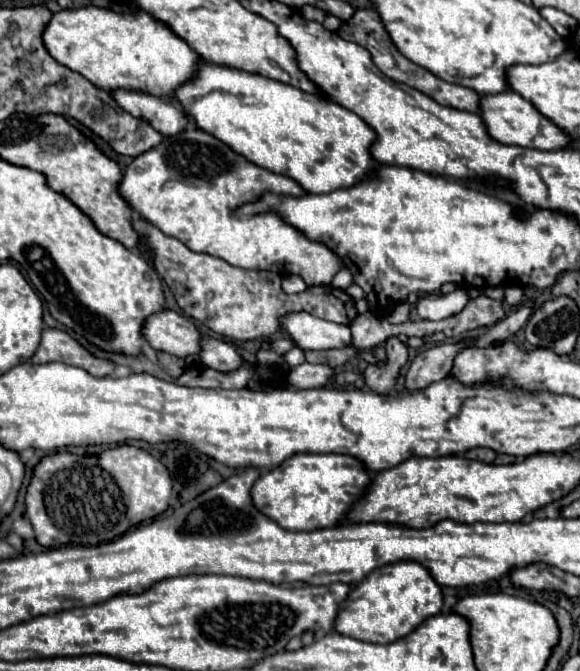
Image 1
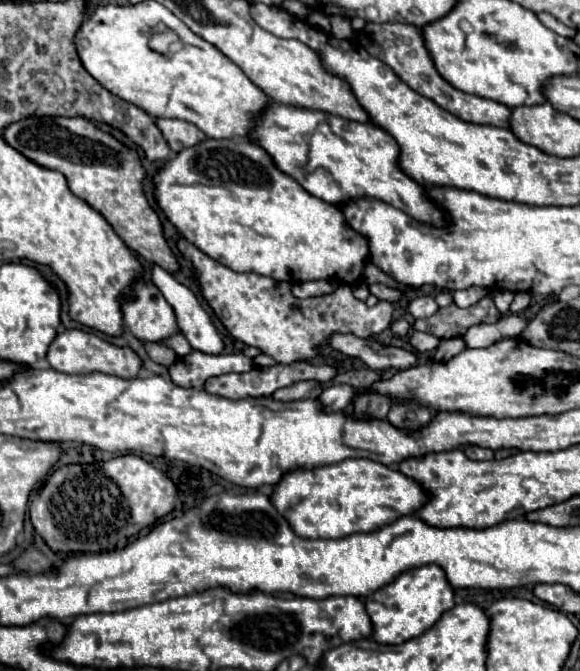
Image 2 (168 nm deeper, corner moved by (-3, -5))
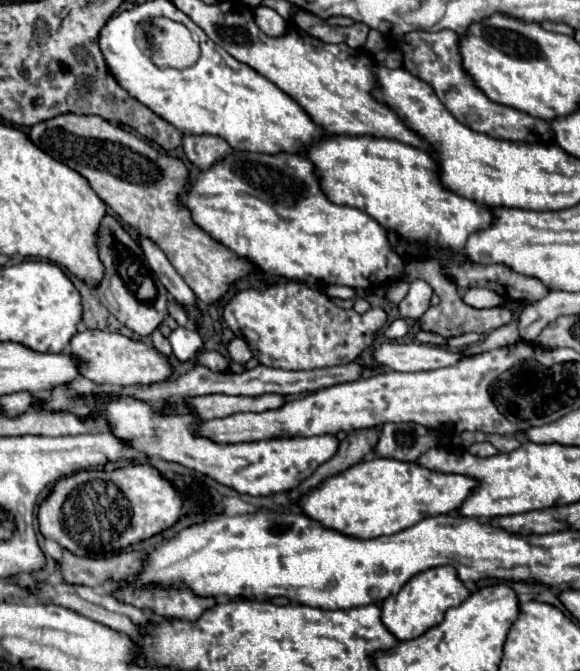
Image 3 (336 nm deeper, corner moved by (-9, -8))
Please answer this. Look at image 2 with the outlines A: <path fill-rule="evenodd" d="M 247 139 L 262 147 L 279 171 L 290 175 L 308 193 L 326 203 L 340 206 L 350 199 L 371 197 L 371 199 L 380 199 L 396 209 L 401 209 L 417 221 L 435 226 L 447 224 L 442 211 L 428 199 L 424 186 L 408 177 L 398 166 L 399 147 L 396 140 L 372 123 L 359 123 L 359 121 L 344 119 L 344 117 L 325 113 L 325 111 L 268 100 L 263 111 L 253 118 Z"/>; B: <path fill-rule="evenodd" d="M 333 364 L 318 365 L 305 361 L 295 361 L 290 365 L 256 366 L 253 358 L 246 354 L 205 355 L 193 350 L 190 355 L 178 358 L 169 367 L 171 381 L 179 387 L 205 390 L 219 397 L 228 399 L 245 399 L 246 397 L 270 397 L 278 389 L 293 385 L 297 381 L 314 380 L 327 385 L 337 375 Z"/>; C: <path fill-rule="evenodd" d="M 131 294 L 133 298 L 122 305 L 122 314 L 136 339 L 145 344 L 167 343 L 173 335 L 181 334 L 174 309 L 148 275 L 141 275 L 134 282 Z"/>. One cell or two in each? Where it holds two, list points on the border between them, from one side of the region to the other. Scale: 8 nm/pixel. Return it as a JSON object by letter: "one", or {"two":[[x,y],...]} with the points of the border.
{"A":"one","B":{"two":[[256,366],[245,372],[227,372],[212,376],[204,384],[204,389]]},"C":"one"}

